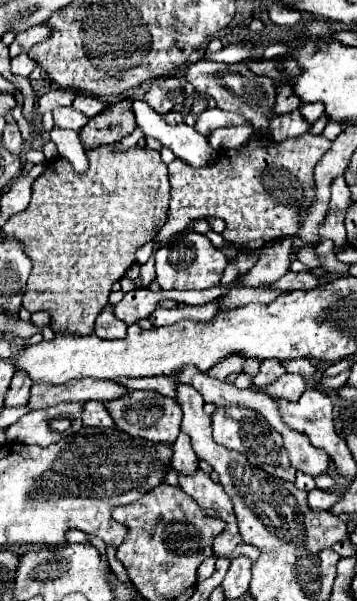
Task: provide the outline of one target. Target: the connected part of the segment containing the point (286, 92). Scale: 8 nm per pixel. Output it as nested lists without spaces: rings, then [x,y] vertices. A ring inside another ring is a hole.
[[[290,86],[278,88],[274,112],[276,112],[276,114],[288,114],[288,112],[294,112],[294,110],[298,110],[298,108],[300,108],[300,98],[294,96],[292,88],[290,88]]]

